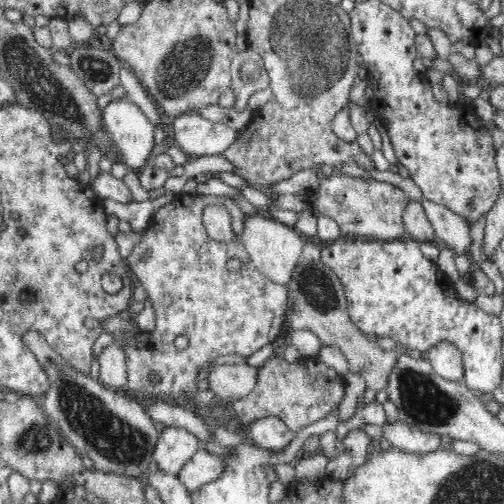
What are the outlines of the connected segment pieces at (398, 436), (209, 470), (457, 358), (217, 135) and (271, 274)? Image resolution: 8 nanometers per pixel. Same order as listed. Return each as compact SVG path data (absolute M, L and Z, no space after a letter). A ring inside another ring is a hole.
M398 420L394 424L385 422L382 426L383 439L391 442L394 449L402 452L413 452L414 454L426 454L438 449L440 436L430 432L418 430L414 426Z
M200 447L198 452L182 465L176 477L189 491L195 491L201 485L212 481L220 471L219 456Z
M444 340L434 348L430 348L427 359L433 370L442 378L460 381L464 377L463 357L454 343Z
M198 113L169 119L167 130L172 143L193 156L220 154L236 140L236 129L212 122Z
M263 213L252 216L245 214L242 227L244 232L240 235L240 242L244 244L253 266L274 283L286 286L302 255L304 242L299 233Z

